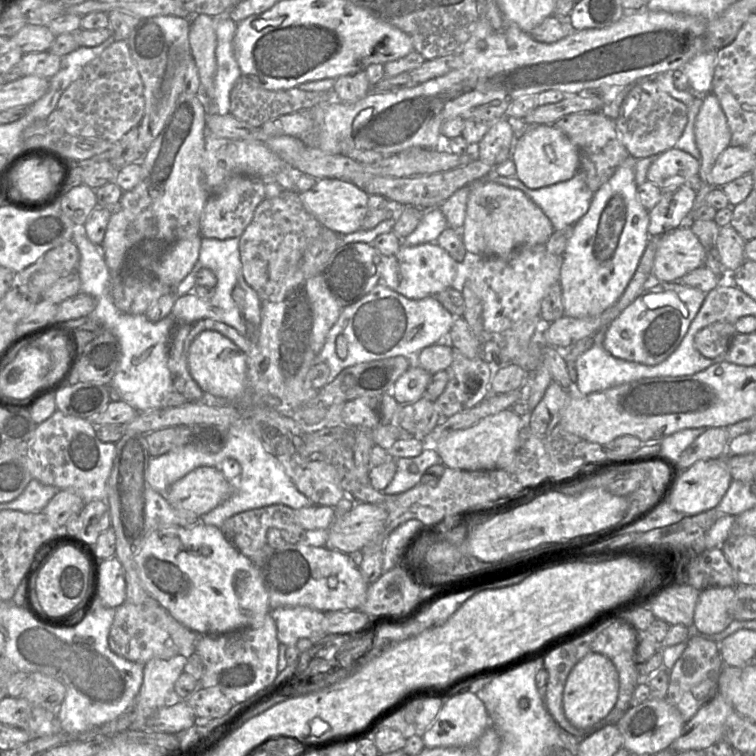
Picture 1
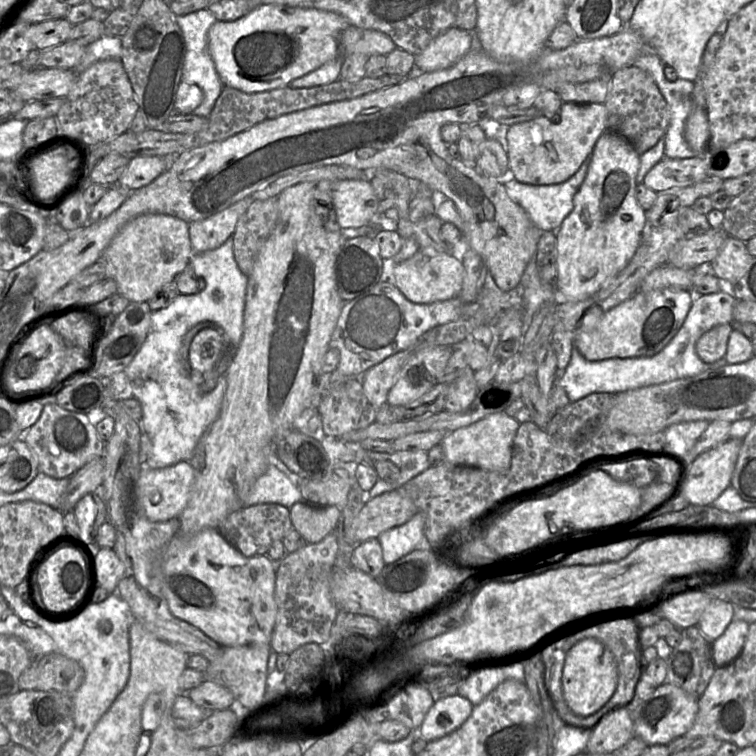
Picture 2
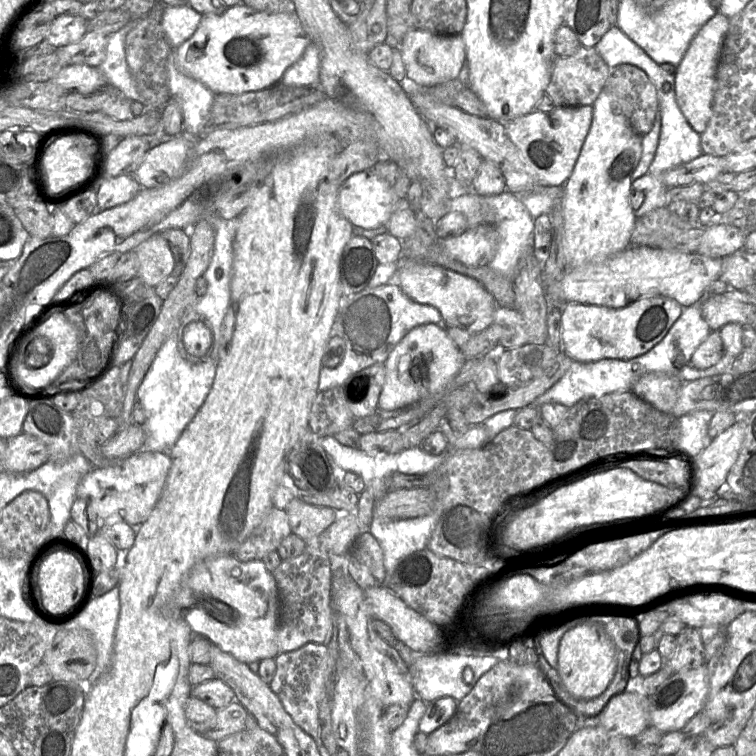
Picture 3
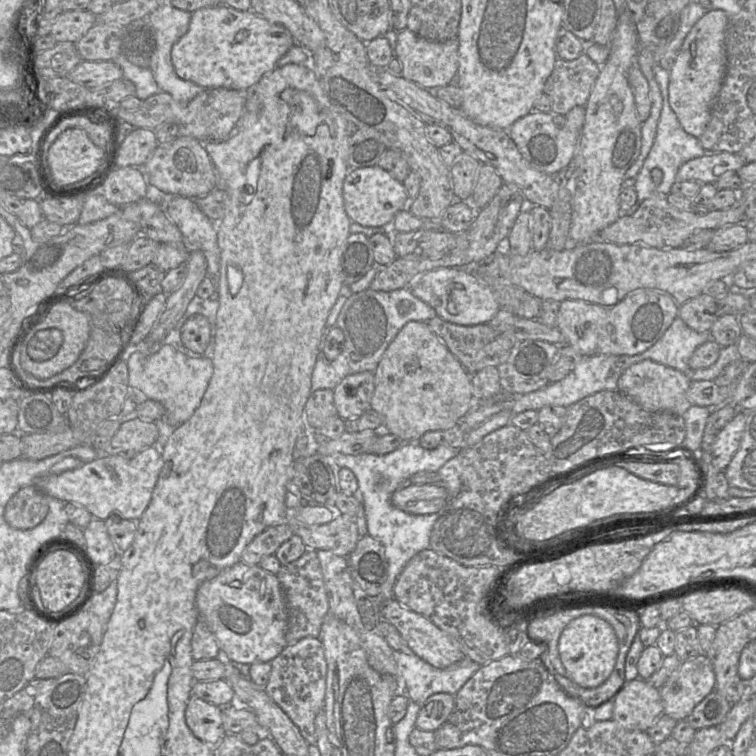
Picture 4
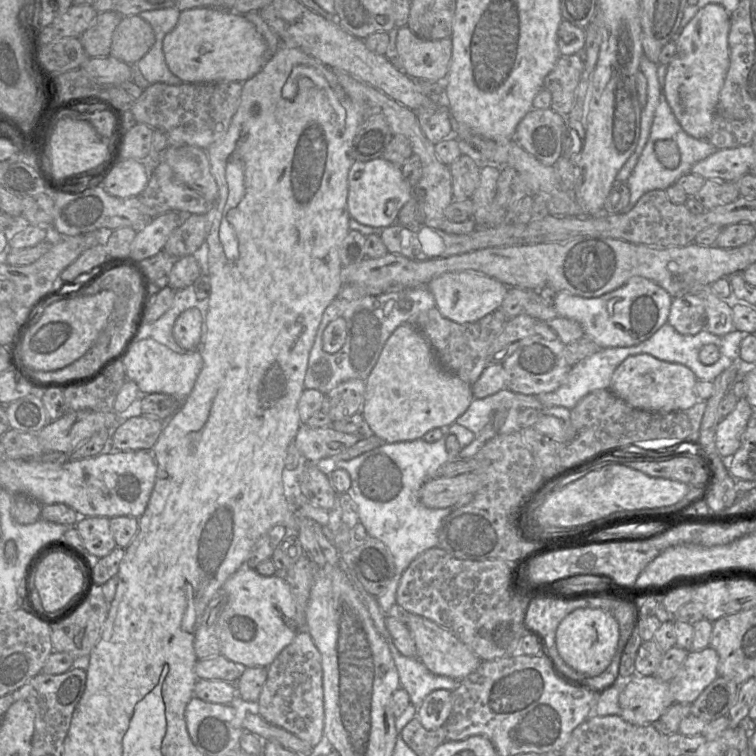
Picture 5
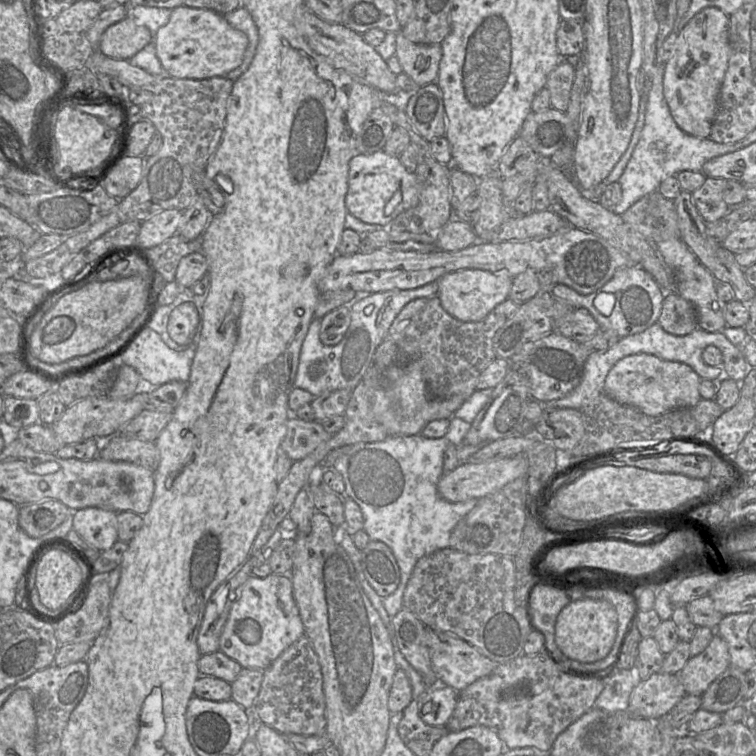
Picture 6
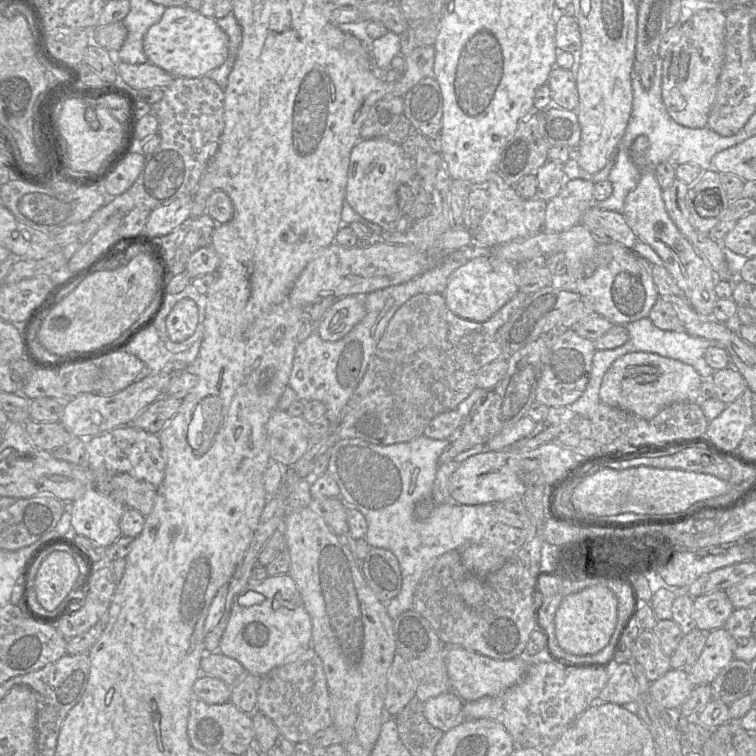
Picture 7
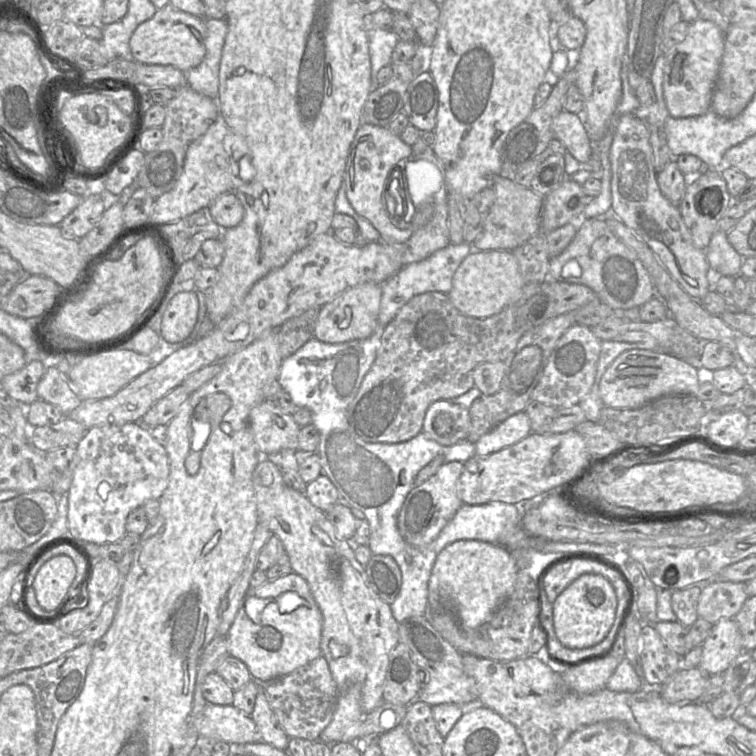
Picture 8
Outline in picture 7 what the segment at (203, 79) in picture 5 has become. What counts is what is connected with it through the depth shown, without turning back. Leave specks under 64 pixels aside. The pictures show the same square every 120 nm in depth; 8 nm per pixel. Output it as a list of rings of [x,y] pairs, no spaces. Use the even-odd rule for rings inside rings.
[[[187,5],[166,7],[161,19],[152,25],[143,39],[148,61],[174,77],[198,78],[221,66],[228,55],[228,37],[217,21],[190,9]]]

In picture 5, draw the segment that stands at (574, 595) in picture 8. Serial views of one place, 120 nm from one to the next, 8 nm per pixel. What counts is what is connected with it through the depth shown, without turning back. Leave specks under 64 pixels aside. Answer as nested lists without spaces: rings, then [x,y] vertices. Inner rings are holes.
[[[578,608],[558,625],[556,646],[561,658],[570,669],[589,677],[603,673],[616,653],[619,640],[618,623],[612,614],[597,608]]]

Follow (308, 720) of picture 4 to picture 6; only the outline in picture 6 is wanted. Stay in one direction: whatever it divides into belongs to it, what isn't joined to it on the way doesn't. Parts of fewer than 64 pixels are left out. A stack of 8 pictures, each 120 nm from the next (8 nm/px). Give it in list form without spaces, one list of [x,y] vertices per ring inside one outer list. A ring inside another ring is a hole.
[[[303,636],[264,670],[263,682],[254,708],[261,721],[282,734],[326,733],[326,700],[318,656],[308,637]]]

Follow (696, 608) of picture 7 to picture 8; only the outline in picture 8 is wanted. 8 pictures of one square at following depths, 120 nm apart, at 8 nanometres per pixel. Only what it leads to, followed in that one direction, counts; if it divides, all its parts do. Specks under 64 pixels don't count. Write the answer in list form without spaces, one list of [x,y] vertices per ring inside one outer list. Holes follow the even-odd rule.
[[[710,580],[702,585],[697,615],[711,624],[722,618],[734,618],[747,598],[744,582]]]

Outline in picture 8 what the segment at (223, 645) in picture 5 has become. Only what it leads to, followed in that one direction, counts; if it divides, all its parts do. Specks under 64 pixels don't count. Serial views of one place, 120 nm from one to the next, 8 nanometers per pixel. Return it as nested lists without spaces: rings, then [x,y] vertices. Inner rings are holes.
[[[292,571],[276,580],[268,580],[257,588],[249,588],[244,601],[247,609],[244,604],[239,607],[227,633],[228,653],[246,664],[254,680],[268,683],[322,655],[323,615],[303,577]],[[287,591],[296,592],[304,604],[290,613],[282,613],[276,600]]]

